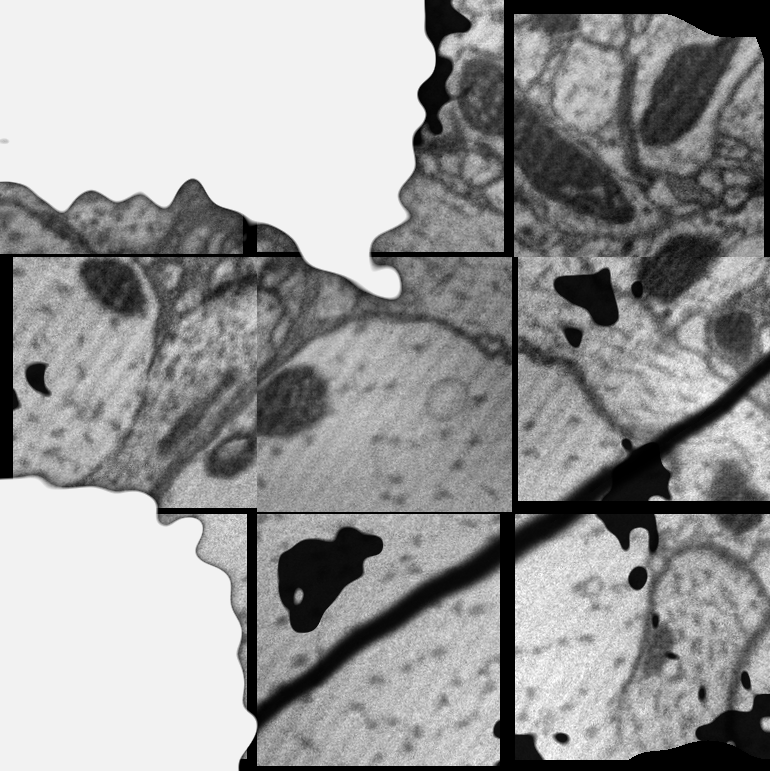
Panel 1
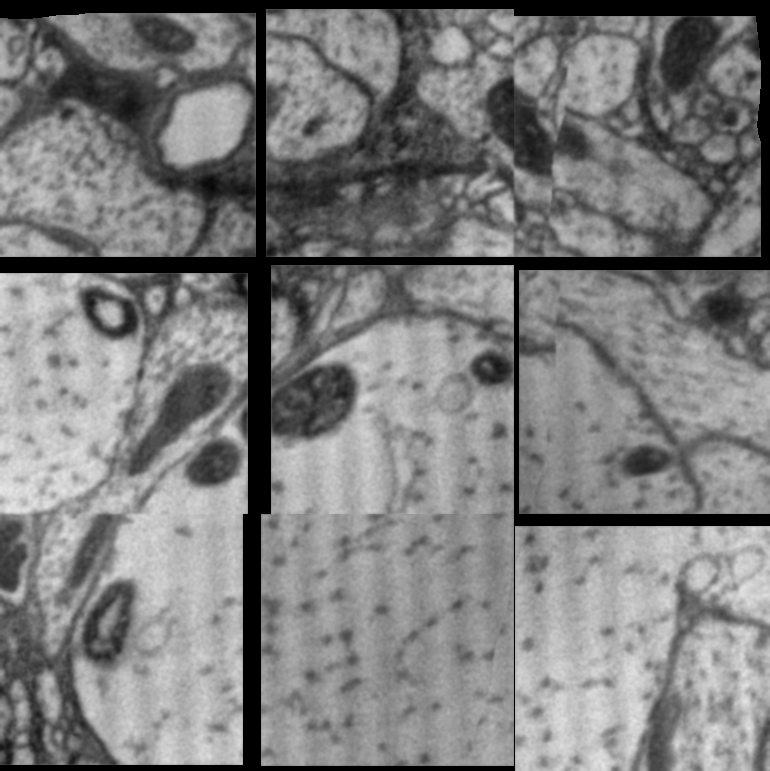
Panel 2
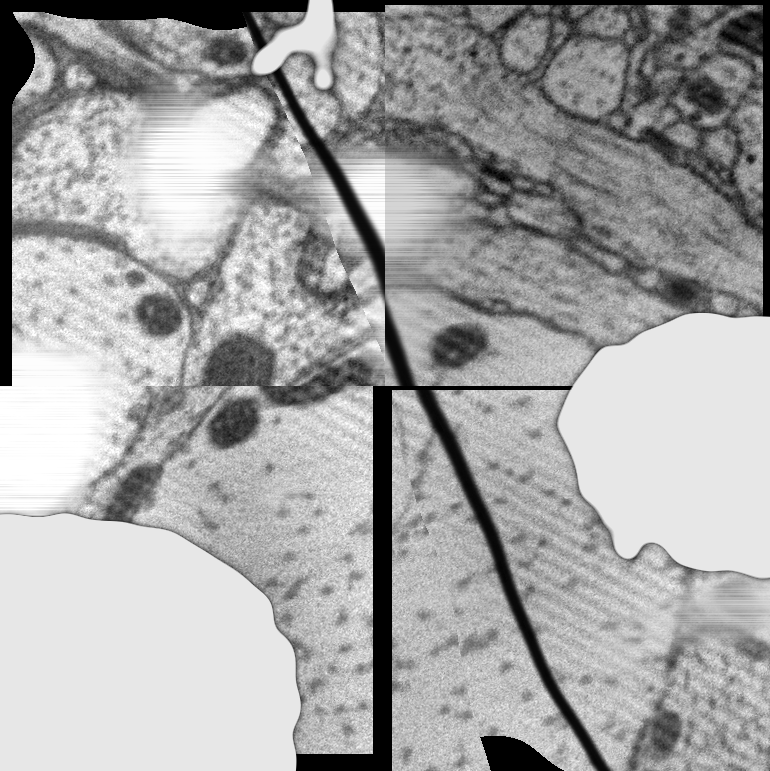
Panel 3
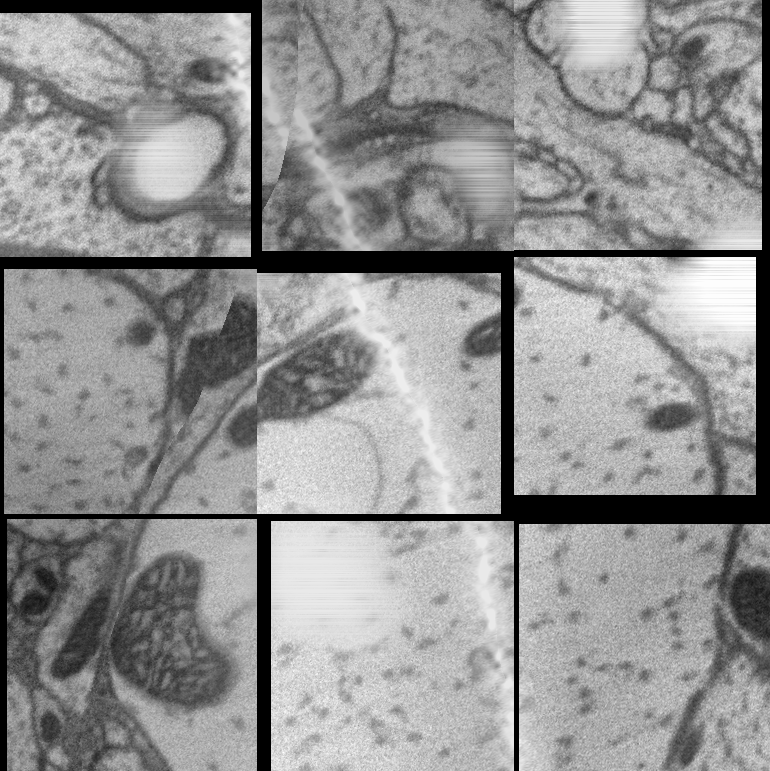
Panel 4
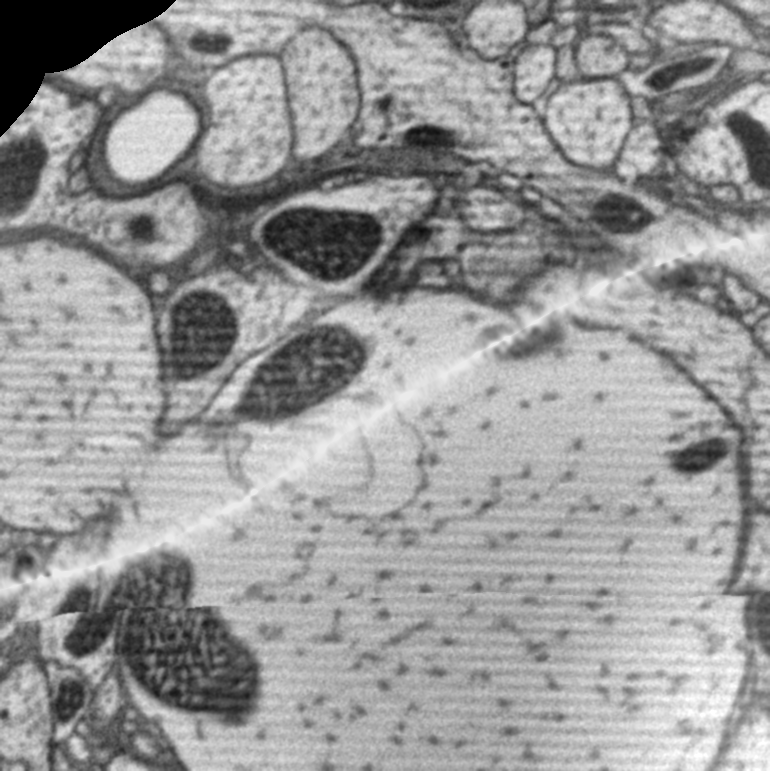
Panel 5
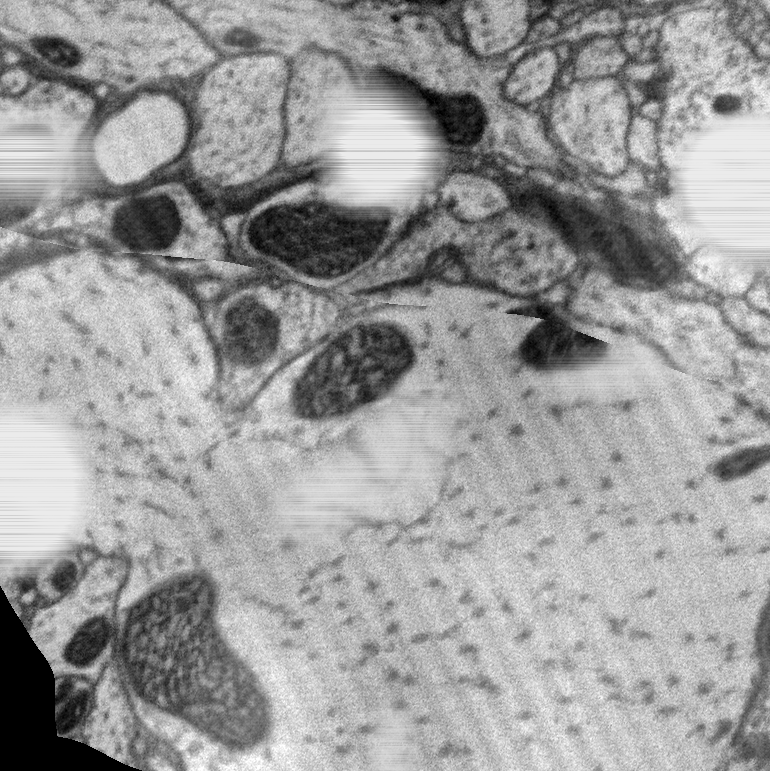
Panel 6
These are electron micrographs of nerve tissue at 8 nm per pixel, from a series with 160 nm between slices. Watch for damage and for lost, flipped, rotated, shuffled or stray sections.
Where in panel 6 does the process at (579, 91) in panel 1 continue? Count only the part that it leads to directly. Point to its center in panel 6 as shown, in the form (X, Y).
(590, 119)

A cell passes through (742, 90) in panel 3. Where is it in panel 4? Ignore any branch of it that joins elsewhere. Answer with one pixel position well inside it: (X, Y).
(709, 51)

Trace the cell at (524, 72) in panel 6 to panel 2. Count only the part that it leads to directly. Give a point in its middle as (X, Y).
(530, 68)

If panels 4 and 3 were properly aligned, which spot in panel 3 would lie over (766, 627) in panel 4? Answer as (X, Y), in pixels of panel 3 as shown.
(749, 635)

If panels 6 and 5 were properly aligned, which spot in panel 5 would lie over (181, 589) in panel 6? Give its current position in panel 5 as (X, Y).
(158, 580)

